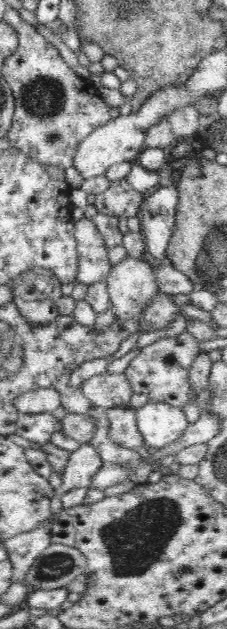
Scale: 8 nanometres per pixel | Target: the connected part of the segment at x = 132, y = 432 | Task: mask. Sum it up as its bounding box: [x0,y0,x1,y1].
[105,406,145,451]

